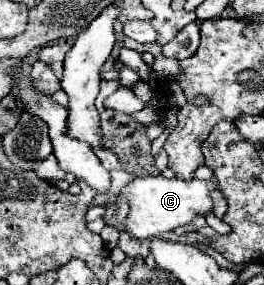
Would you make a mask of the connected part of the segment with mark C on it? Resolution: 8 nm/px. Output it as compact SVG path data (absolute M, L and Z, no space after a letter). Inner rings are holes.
M147 175L147 177L135 177L127 187L123 187L123 195L129 201L129 217L127 217L127 233L137 239L147 239L165 231L173 231L177 227L185 227L191 223L197 215L205 217L213 213L213 199L211 191L221 191L219 183L199 181L199 179L165 179L161 175Z

